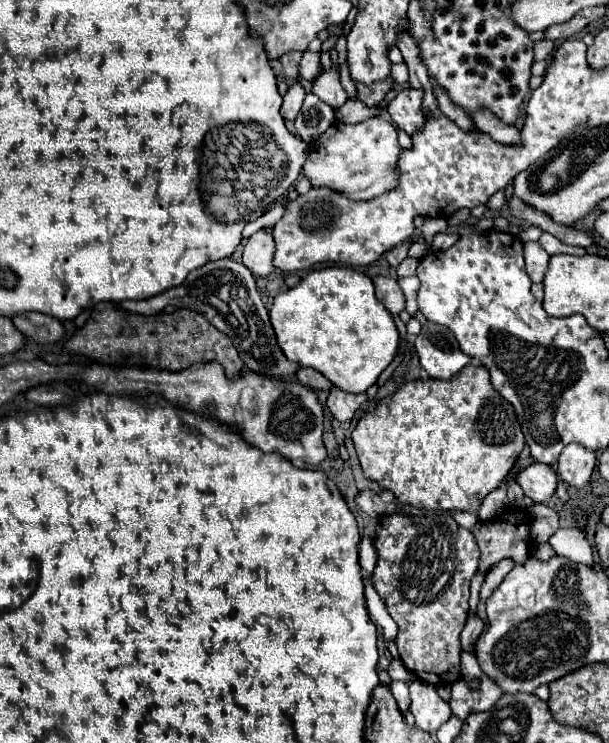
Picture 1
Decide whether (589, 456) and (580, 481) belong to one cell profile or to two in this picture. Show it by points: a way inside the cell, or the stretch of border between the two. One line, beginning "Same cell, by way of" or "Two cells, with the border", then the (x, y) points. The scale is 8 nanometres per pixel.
Same cell, by way of (587, 469)

